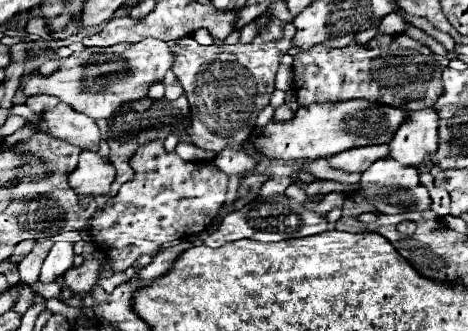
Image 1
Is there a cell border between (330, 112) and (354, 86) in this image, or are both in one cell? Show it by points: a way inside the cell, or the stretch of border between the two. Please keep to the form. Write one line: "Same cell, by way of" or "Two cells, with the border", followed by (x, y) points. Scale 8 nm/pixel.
Two cells, with the border (300, 106), (308, 106), (312, 103), (366, 99), (366, 101), (382, 103), (382, 105), (399, 107), (408, 112)

